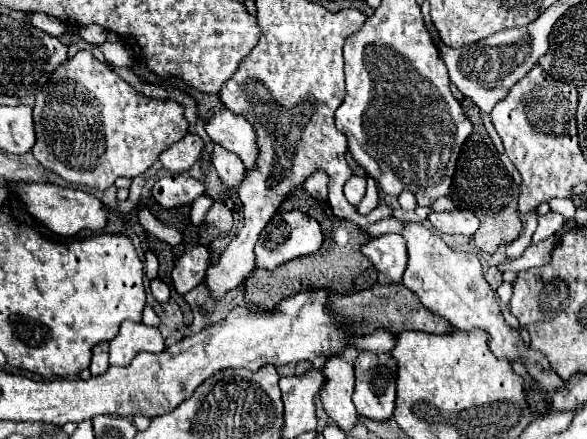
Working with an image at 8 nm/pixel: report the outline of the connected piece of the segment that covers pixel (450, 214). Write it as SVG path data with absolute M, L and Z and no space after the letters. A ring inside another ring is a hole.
M447 211L447 213L429 213L427 217L439 233L447 235L473 235L477 231L477 217L465 211Z

